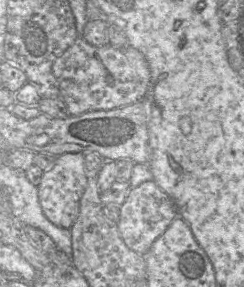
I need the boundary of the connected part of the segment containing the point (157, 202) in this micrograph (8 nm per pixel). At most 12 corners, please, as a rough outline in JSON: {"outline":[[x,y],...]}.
{"outline":[[152,179],[129,190],[117,225],[145,255],[177,215]]}

